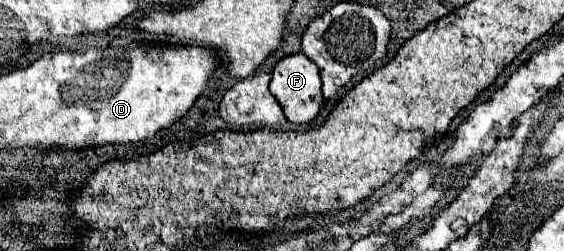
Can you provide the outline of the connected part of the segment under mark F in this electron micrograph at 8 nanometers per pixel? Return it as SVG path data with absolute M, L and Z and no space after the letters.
M295 53L289 57L283 57L275 69L273 69L273 77L271 77L271 85L269 85L271 93L275 95L275 99L279 101L279 105L283 107L285 117L291 123L311 123L319 111L325 105L325 99L321 95L321 77L317 71L317 65L313 65L303 53Z

